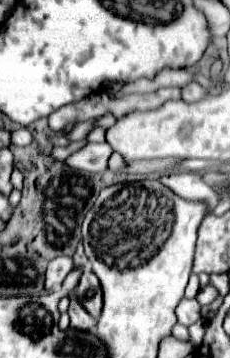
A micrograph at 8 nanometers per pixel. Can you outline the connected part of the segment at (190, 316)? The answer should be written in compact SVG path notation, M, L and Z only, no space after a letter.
M183 299L179 305L177 305L177 319L179 319L179 323L181 325L185 325L185 327L189 327L189 325L193 325L201 315L199 315L199 303L195 301L195 299Z

